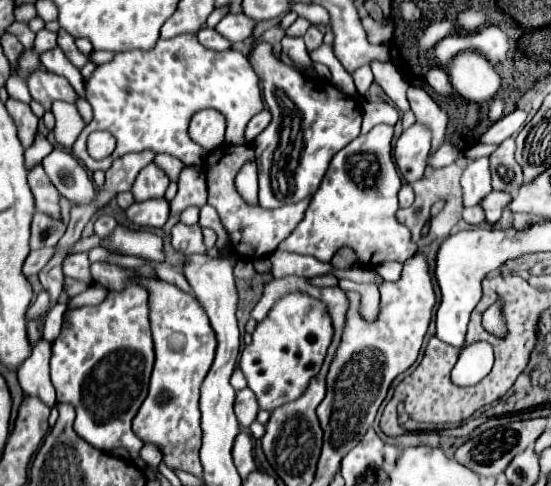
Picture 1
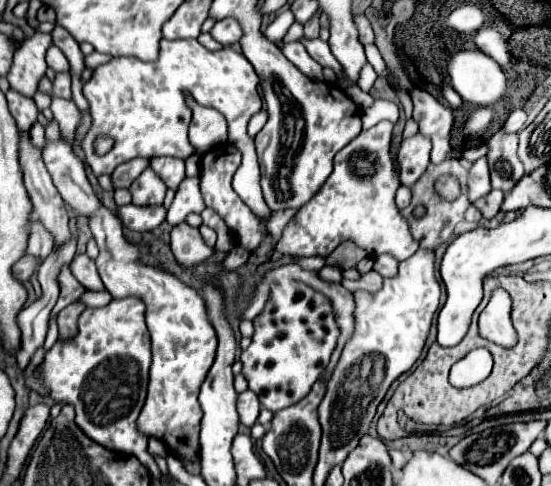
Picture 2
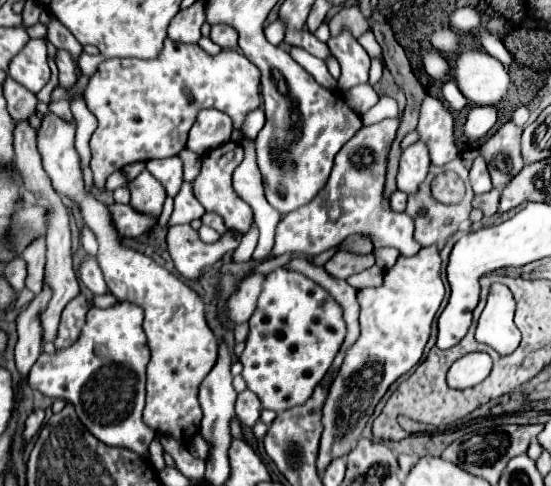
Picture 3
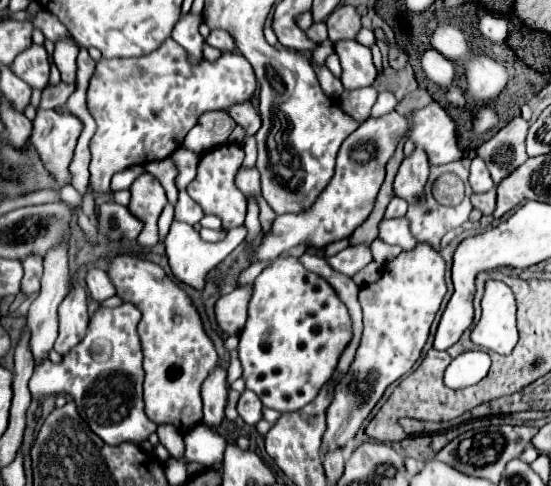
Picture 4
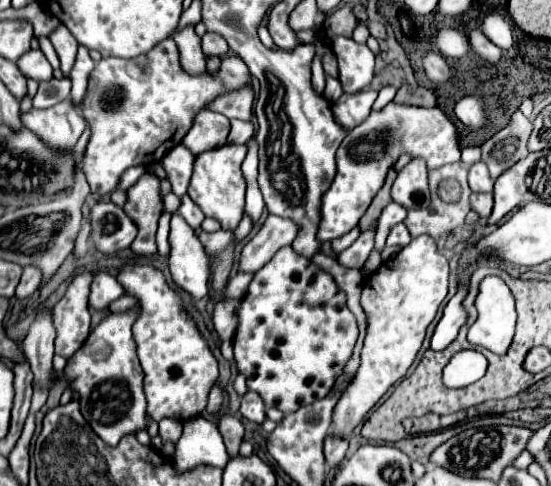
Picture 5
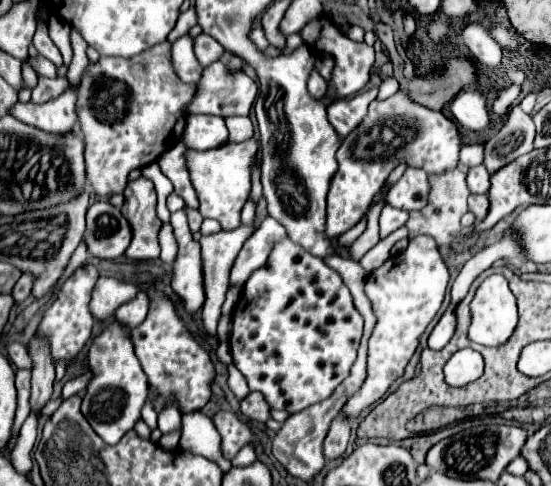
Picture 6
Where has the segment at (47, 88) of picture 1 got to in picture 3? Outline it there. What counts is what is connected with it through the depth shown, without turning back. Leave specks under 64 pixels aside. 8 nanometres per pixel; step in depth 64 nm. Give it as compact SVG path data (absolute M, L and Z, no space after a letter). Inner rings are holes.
M58 50L58 58L56 58L56 64L58 64L58 86L70 90L74 84L76 84L76 76L74 76L74 62L70 58L70 54L66 50Z

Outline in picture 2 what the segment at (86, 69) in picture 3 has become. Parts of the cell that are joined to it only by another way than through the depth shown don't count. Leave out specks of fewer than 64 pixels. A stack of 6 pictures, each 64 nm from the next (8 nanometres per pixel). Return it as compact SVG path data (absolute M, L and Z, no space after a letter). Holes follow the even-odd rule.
M92 52L90 56L86 56L86 66L88 68L96 68L96 66L100 66L100 64L106 64L106 62L110 62L112 60L112 56L110 54L102 54L102 52Z

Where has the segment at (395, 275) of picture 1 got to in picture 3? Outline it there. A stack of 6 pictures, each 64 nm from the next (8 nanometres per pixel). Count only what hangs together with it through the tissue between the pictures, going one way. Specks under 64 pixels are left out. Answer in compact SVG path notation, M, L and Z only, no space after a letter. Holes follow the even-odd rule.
M379 248L373 249L374 258L376 258L376 264L382 268L382 270L390 270L396 262L396 258L399 257L399 252L396 252L394 248Z

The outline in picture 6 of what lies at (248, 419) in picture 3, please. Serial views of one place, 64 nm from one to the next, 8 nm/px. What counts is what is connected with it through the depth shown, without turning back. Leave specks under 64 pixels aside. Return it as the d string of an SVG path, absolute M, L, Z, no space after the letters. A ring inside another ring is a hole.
M250 392L242 402L240 402L240 410L244 416L248 416L250 420L258 420L258 422L266 422L270 418L270 406L266 404L266 400L262 398L262 394L258 392Z

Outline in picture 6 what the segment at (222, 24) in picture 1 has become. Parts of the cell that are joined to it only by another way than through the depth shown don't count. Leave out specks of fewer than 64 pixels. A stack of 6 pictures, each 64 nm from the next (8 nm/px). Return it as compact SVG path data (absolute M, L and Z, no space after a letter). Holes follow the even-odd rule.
M200 34L194 46L196 46L194 52L198 52L198 60L202 60L202 66L208 66L210 62L218 60L224 54L224 46L218 40L210 38L208 34Z

